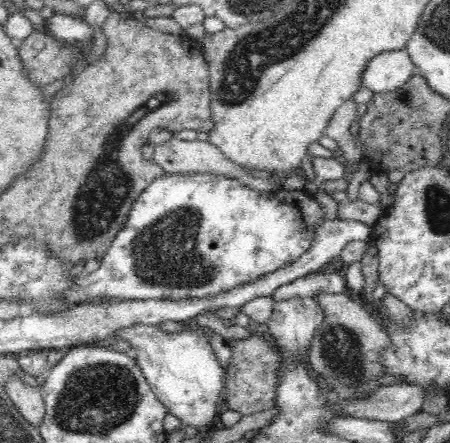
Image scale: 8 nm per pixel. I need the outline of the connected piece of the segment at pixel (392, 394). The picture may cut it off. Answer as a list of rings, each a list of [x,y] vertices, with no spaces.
[[[402,383],[384,386],[364,402],[340,404],[351,417],[398,422],[420,413],[424,398],[424,387]]]

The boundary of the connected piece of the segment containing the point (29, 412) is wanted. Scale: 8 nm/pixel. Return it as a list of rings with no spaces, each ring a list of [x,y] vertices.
[[[21,375],[10,376],[2,386],[20,414],[30,424],[38,427],[45,410],[45,401],[38,388],[25,384]]]

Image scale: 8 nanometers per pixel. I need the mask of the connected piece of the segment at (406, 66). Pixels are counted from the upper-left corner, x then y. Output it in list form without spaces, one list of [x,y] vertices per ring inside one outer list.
[[[406,48],[381,52],[364,66],[358,91],[370,89],[374,94],[390,92],[408,82],[413,74],[415,66]]]

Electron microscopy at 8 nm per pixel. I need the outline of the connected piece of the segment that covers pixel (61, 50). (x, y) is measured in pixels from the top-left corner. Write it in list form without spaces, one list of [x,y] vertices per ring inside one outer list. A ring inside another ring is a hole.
[[[35,30],[29,38],[17,42],[17,49],[26,77],[40,88],[62,80],[74,68],[74,49],[44,32]],[[39,40],[44,44],[41,50],[33,45]]]

